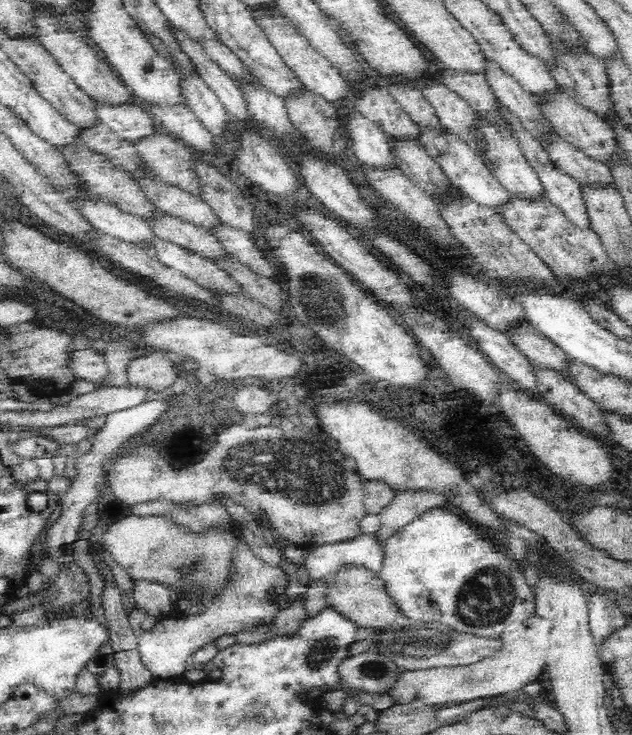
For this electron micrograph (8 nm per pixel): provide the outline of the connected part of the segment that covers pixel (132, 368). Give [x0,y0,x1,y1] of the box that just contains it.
[127,351,177,392]

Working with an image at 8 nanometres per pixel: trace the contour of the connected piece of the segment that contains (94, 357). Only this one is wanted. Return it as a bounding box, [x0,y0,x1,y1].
[66,348,108,382]

